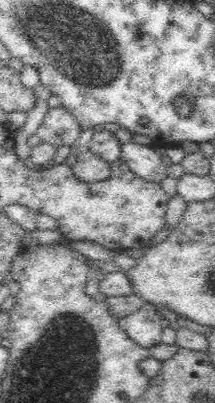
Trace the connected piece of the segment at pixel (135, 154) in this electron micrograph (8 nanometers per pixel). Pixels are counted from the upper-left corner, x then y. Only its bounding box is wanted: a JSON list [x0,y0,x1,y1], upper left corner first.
[121,141,167,185]

